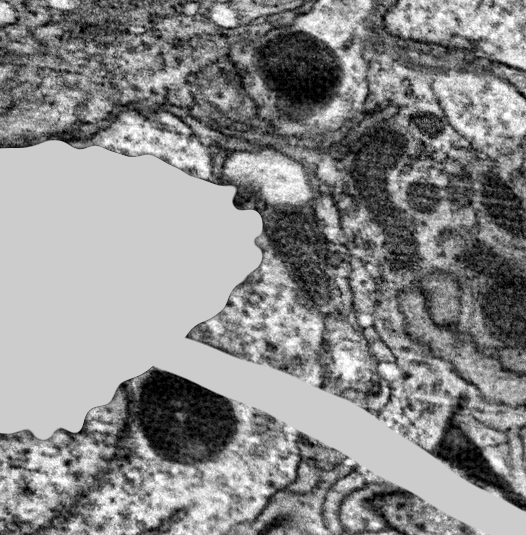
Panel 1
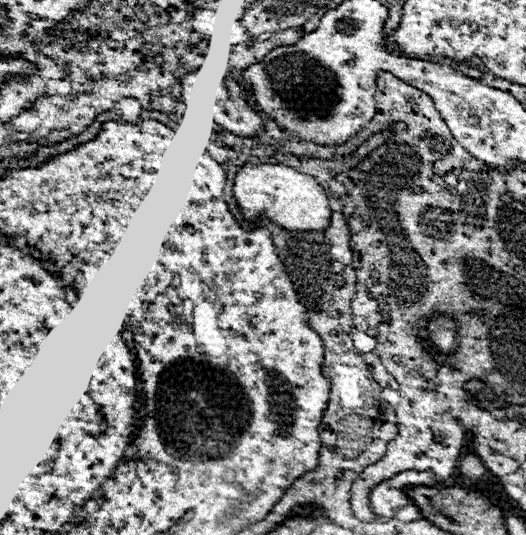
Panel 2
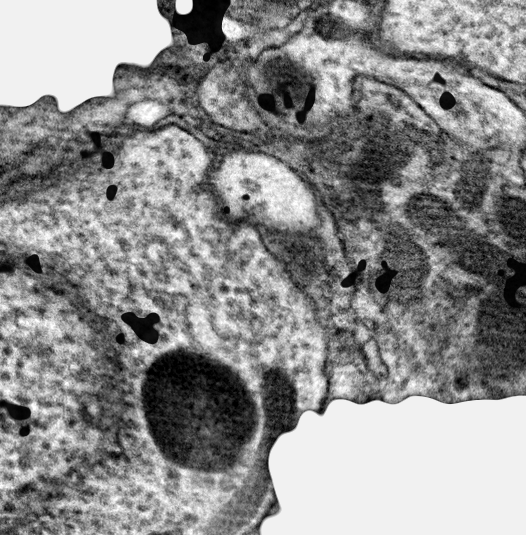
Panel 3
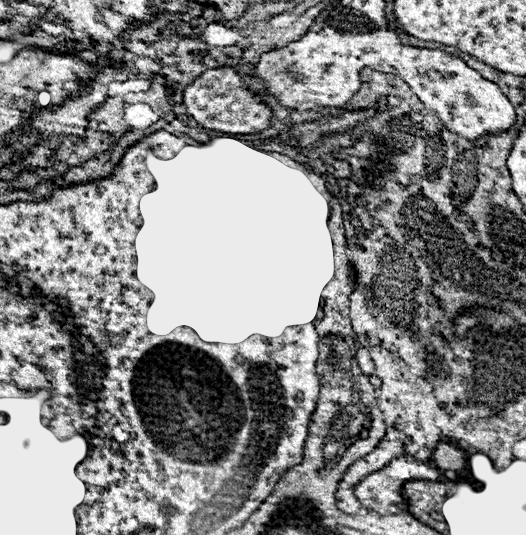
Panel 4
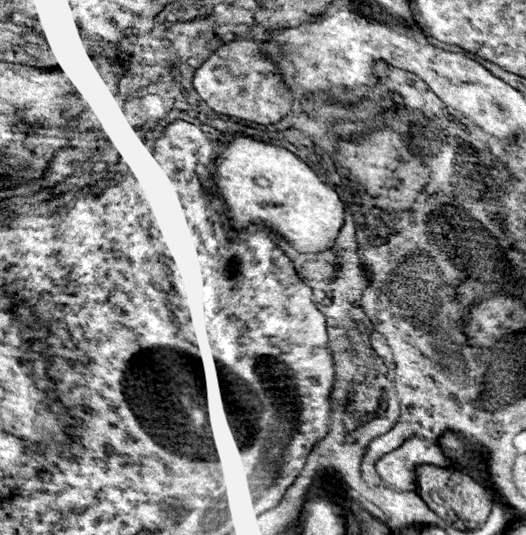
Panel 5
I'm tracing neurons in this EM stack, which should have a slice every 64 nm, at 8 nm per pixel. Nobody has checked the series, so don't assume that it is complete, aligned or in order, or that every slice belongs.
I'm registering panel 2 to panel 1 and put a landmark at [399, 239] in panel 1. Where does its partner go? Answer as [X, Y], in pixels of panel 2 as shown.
[407, 261]

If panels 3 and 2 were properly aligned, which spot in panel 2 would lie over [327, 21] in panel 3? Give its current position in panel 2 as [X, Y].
[350, 19]

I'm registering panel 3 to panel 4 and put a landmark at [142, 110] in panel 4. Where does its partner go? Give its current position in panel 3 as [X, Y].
[150, 106]

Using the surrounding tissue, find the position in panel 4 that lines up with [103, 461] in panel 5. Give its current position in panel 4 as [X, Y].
[108, 458]

